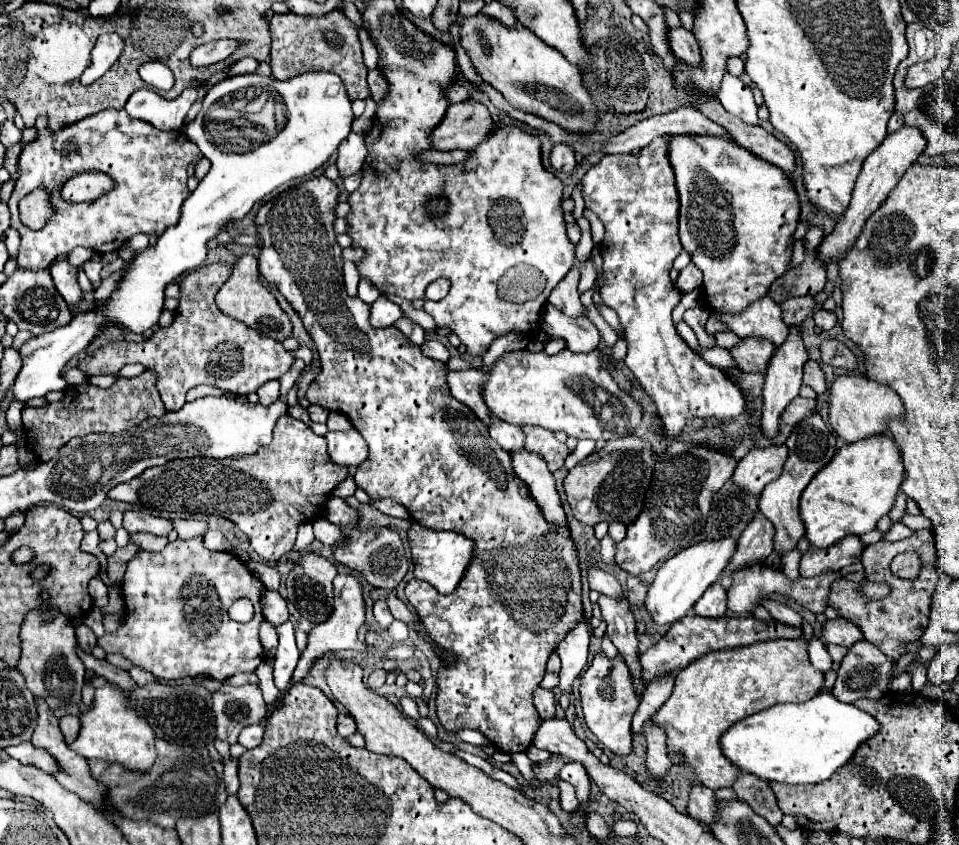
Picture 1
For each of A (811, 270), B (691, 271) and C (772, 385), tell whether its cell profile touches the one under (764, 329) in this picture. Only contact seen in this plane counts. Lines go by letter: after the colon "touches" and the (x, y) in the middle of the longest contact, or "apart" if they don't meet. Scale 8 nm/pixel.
A: touches (773, 299)
B: apart
C: touches (785, 338)

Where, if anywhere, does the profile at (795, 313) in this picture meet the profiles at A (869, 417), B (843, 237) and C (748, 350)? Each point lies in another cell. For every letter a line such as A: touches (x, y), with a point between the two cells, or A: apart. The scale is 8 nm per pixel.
A: apart
B: apart
C: apart

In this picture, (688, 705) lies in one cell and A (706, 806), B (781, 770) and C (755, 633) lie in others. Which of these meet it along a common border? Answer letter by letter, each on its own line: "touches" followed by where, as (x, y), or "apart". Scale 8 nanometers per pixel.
A: touches (706, 786)
B: touches (750, 715)
C: touches (736, 647)

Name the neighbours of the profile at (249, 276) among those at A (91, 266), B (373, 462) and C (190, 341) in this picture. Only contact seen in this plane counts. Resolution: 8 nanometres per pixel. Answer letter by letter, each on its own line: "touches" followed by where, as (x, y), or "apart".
A: apart
B: touches (258, 267)
C: touches (239, 319)

